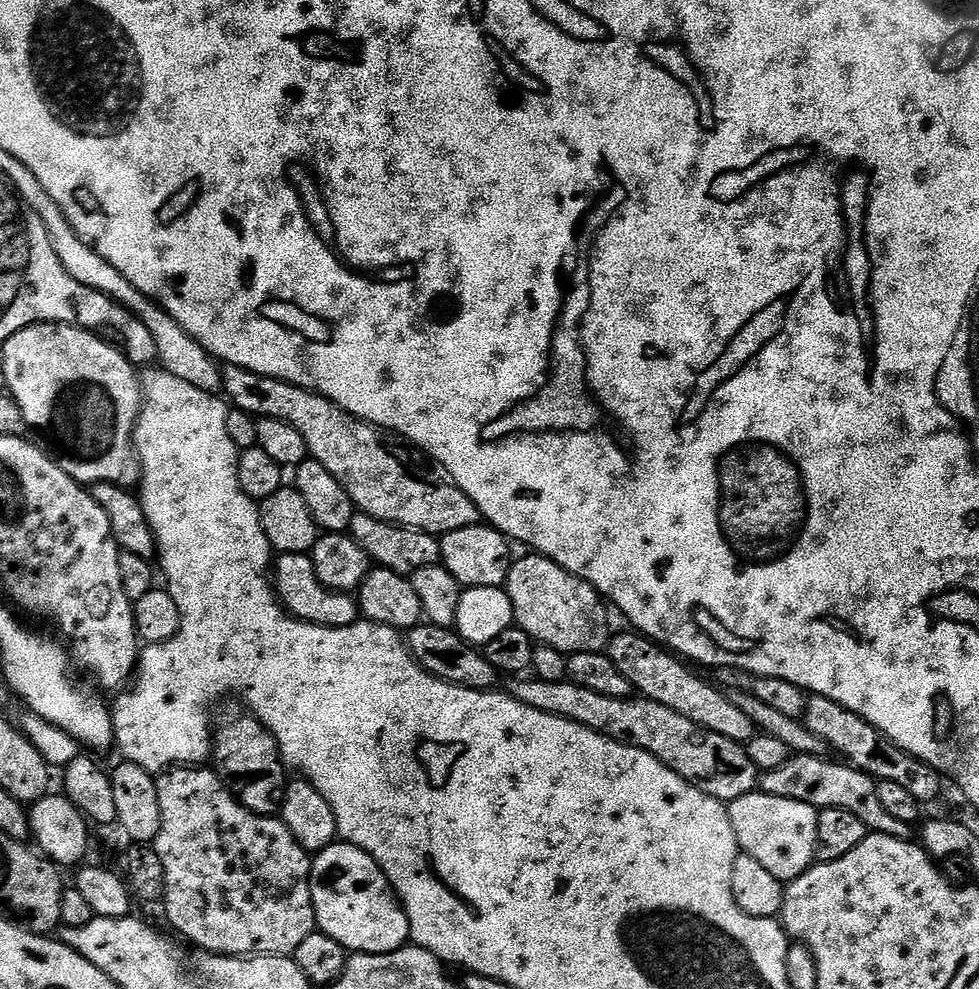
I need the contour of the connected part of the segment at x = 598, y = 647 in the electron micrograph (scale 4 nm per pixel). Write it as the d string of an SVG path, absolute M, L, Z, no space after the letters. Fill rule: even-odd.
M528 554L513 559L506 591L514 606L515 627L521 628L537 645L545 644L565 654L604 652L614 628L608 625L605 601L595 588L579 580L550 557Z

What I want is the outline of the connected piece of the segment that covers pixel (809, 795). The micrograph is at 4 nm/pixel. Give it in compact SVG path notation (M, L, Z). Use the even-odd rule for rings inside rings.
M792 754L789 755L786 766L778 766L778 770L763 773L759 777L758 784L766 794L778 798L790 798L794 802L806 802L818 810L822 808L850 810L850 814L862 818L862 822L872 832L881 832L899 840L913 839L913 825L898 822L898 818L892 817L882 806L881 800L878 799L877 781L847 762L837 762L835 759L822 756Z

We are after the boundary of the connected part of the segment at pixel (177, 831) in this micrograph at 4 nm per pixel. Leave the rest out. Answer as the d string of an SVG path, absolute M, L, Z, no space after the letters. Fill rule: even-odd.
M173 766L156 776L158 790L158 810L162 810L162 826L158 830L158 838L154 841L154 849L162 860L165 871L165 894L162 901L164 912L172 923L173 933L181 932L186 939L205 953L214 956L287 956L291 957L302 946L310 934L317 931L316 911L312 901L312 860L309 853L290 834L283 820L270 816L259 816L250 809L243 808L236 801L232 791L225 786L223 780L208 766Z

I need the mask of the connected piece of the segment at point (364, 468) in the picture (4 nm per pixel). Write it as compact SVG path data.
M233 364L223 365L220 383L223 395L235 407L257 418L269 416L294 426L306 438L309 457L322 462L342 482L363 515L429 532L437 538L481 523L480 511L472 499L443 468L404 437L354 418L315 390L296 388L285 380L272 380Z

